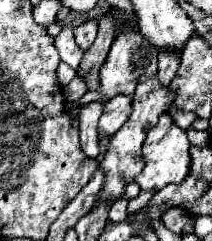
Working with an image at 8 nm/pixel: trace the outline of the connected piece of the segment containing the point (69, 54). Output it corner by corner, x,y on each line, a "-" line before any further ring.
63,27
61,33
55,37
55,47
57,47
57,51
59,51
63,63
71,65
73,69
79,67
79,61
81,61
81,57
83,57
83,51
77,47
77,43
75,43
75,39
73,39
73,29

